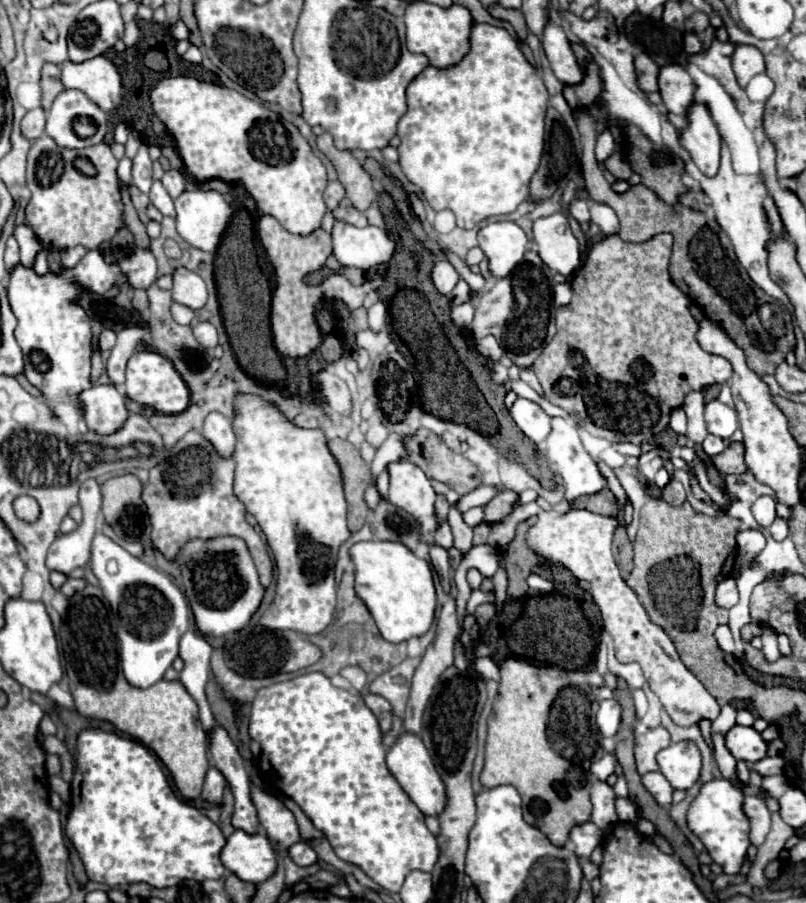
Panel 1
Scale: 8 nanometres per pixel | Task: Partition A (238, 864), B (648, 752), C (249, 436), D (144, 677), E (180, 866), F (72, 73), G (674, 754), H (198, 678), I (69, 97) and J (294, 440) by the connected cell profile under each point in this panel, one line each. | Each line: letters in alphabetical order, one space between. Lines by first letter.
A
B
C J
D
E
F
G
H
I

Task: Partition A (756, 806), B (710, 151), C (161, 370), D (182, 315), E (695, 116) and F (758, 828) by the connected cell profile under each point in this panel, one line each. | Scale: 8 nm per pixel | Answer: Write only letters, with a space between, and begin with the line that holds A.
A F
B E
C
D

